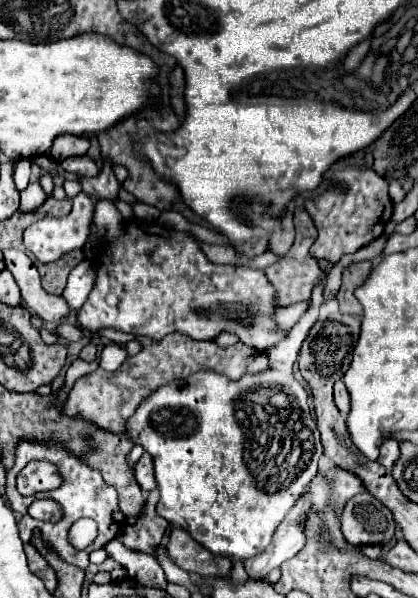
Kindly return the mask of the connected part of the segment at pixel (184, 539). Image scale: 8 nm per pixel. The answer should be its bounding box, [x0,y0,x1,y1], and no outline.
[167,528,231,576]

